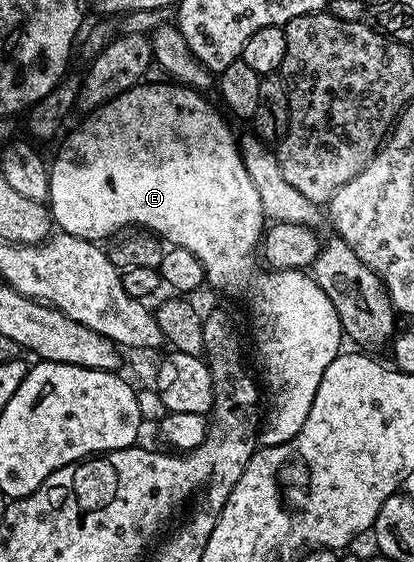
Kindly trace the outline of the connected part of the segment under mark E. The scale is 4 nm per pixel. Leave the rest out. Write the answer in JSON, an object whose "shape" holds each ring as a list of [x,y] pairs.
{"shape":[[[147,84],[134,85],[100,109],[88,112],[84,116],[87,118],[62,138],[63,146],[55,162],[52,160],[49,165],[51,220],[58,232],[96,243],[106,242],[118,229],[128,225],[142,225],[174,248],[193,251],[203,265],[208,286],[243,297],[251,316],[251,337],[255,340],[255,357],[259,360],[258,376],[265,390],[265,416],[261,421],[258,444],[270,447],[289,443],[297,431],[305,427],[309,407],[313,407],[317,387],[321,387],[321,375],[325,375],[325,367],[339,356],[339,344],[345,341],[337,311],[333,311],[329,295],[317,287],[310,272],[255,269],[257,257],[251,252],[260,248],[265,232],[261,195],[257,195],[257,187],[253,187],[249,173],[245,171],[236,134],[231,134],[227,126],[228,118],[222,112],[219,114],[203,98],[206,96],[202,92],[186,85]]]}

